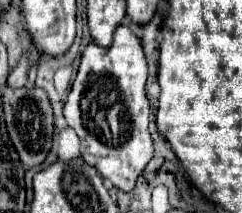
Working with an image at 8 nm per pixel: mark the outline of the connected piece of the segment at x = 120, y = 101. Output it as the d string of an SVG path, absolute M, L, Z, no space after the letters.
M120 25L110 51L94 43L86 47L64 105L64 117L82 141L82 159L120 191L132 191L136 179L154 157L148 131L150 103L144 89L146 77L148 67L142 45L130 27Z

